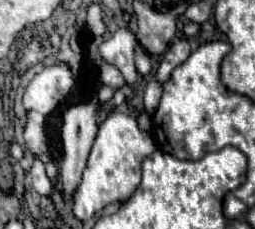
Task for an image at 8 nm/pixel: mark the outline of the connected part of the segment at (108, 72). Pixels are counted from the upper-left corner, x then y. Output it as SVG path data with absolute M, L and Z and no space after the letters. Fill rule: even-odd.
M103 63L101 65L101 83L103 85L109 85L109 87L115 87L115 89L119 89L119 87L125 85L123 75L119 73L119 69L111 67L109 63Z

